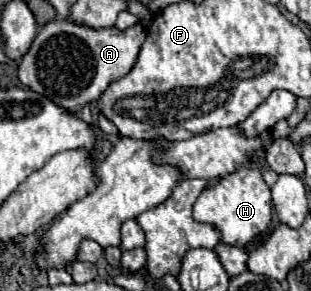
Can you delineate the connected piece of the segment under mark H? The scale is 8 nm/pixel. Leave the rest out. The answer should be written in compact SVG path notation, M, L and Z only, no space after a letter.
M241 166L229 176L217 178L213 188L201 192L193 206L193 218L197 222L211 222L221 232L221 242L247 248L261 236L271 222L271 190L265 184L261 172L253 166Z

